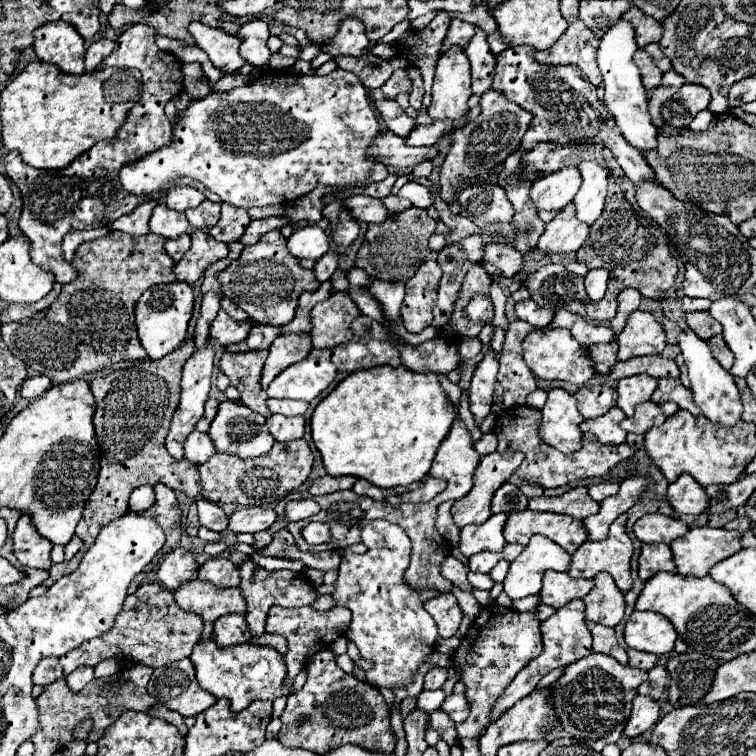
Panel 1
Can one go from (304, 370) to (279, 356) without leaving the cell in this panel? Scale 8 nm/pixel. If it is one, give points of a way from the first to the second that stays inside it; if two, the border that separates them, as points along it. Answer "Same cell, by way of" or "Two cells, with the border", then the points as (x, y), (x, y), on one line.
Two cells, with the border (265, 389), (268, 389), (272, 380), (282, 370), (288, 369), (292, 364), (296, 364), (296, 362), (309, 357)

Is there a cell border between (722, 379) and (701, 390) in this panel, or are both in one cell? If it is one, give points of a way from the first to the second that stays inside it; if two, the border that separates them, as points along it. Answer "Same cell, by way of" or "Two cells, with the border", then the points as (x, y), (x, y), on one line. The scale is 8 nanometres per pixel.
Same cell, by way of (711, 384)

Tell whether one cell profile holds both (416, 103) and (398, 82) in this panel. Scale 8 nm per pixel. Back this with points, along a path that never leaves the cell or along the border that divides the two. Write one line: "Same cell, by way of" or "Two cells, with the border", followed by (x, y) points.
Two cells, with the border (406, 70), (408, 76), (413, 82), (411, 92), (409, 94)

